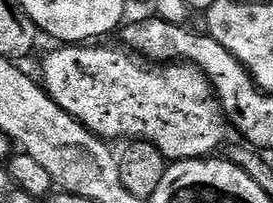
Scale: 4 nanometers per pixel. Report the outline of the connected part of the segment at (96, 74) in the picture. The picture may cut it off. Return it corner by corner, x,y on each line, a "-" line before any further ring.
64,44
53,54
48,54
44,58
44,80
42,79
42,87
45,93
52,98
54,104
58,104
59,108
65,110
70,116
74,117
88,129
91,134
97,138
105,140
113,140
112,138
124,138
123,140
139,140
141,142
149,142
157,146
169,160
187,160
189,158
206,158
217,153
216,150
228,138
228,130
230,134
230,123
224,117
224,111
220,109
220,103
214,97
212,84
208,77
205,76
196,66
191,64
145,64
135,53
129,52
127,49
119,48
115,50
112,46
100,46
104,44

